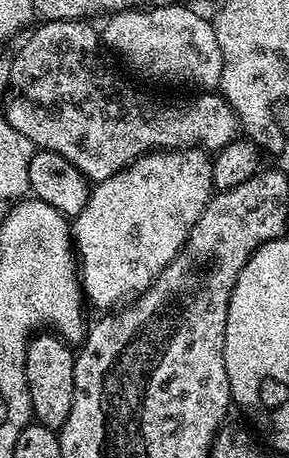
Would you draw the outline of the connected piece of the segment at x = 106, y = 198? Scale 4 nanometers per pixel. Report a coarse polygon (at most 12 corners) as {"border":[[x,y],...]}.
{"border":[[197,147],[143,152],[72,221],[110,311],[183,252],[209,200]]}

